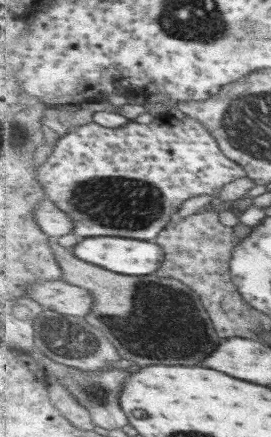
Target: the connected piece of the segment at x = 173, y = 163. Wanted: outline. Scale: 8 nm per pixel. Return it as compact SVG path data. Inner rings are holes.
M172 114L169 119L155 119L150 124L145 125L130 121L126 126L118 128L105 127L92 121L90 124L83 124L82 126L72 128L68 132L65 132L62 137L55 142L52 153L53 155L48 156L49 161L41 167L39 177L41 177L41 183L43 183L45 191L47 191L47 195L51 195L51 199L53 199L67 215L71 215L71 219L75 221L73 234L78 237L79 240L89 237L112 236L149 242L155 241L172 221L172 217L180 211L180 207L185 201L201 195L213 194L213 196L216 197L218 193L221 193L221 189L223 189L227 183L233 183L235 179L241 179L241 177L248 177L248 171L240 163L229 159L225 155L216 137L207 129L207 126L187 115L175 117L174 114Z

